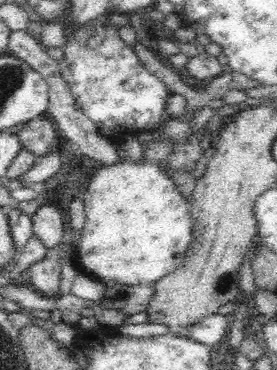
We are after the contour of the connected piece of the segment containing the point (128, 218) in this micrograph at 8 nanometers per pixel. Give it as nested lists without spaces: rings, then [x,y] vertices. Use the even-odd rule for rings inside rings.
[[[144,159],[143,162],[121,160],[112,165],[103,165],[94,173],[83,199],[86,221],[81,241],[74,247],[75,256],[99,281],[110,280],[120,285],[156,283],[166,277],[184,261],[192,241],[193,219],[190,216],[190,201],[177,190],[170,171],[158,162]]]

